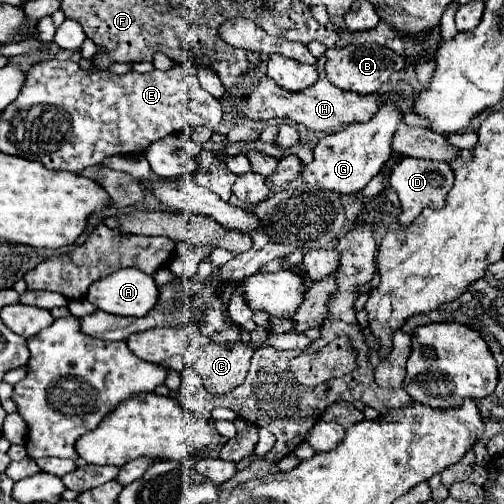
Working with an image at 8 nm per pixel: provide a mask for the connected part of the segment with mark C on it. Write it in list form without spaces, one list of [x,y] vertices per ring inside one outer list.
[[[195,313],[193,320],[182,326],[154,328],[154,330],[132,334],[126,344],[138,358],[148,360],[148,362],[164,362],[170,356],[180,356],[186,366],[194,368],[200,374],[204,388],[208,392],[226,394],[246,380],[248,368],[250,368],[250,358],[264,344],[264,340],[268,338],[268,332],[264,332],[264,328],[256,328],[250,342],[236,342],[232,346],[224,346],[224,344],[216,344],[214,340],[210,340],[208,336],[204,336],[200,332],[197,324],[200,317],[200,313]]]

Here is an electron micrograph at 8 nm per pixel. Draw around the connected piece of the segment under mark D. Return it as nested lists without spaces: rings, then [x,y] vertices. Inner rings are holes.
[[[402,158],[396,168],[392,168],[390,174],[390,186],[396,190],[400,202],[402,202],[402,214],[398,216],[398,224],[402,228],[410,226],[410,222],[416,220],[416,216],[424,208],[440,208],[444,204],[444,198],[448,190],[454,184],[454,172],[448,162],[434,162],[434,160],[422,160],[422,158]]]

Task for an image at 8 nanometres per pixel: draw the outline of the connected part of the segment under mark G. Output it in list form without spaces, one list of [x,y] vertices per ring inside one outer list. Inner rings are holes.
[[[386,102],[382,108],[372,116],[366,124],[348,124],[344,130],[336,134],[324,136],[314,146],[314,160],[310,164],[302,166],[302,178],[308,188],[318,186],[320,190],[334,192],[338,196],[358,192],[362,190],[384,166],[384,162],[390,158],[392,148],[392,136],[402,120],[402,112],[398,104]]]

